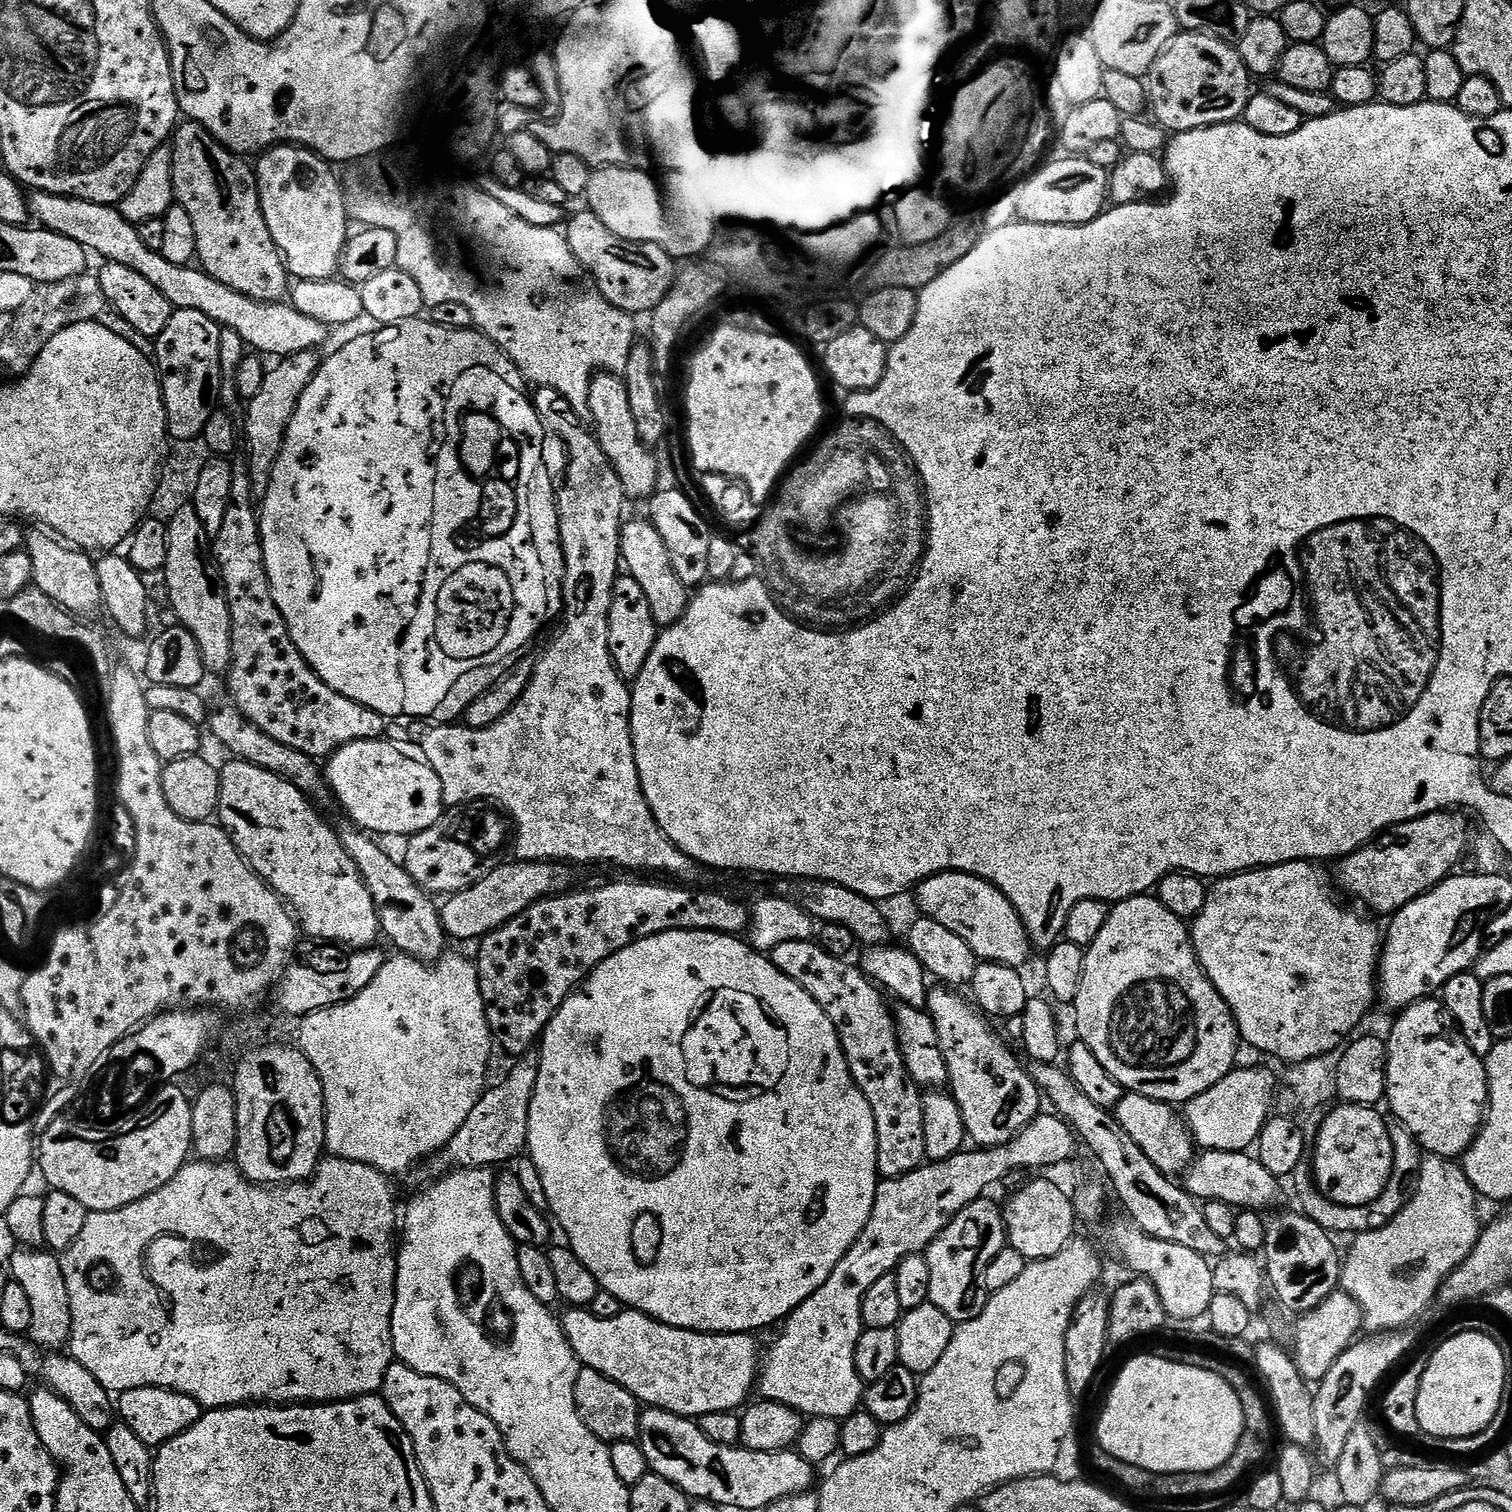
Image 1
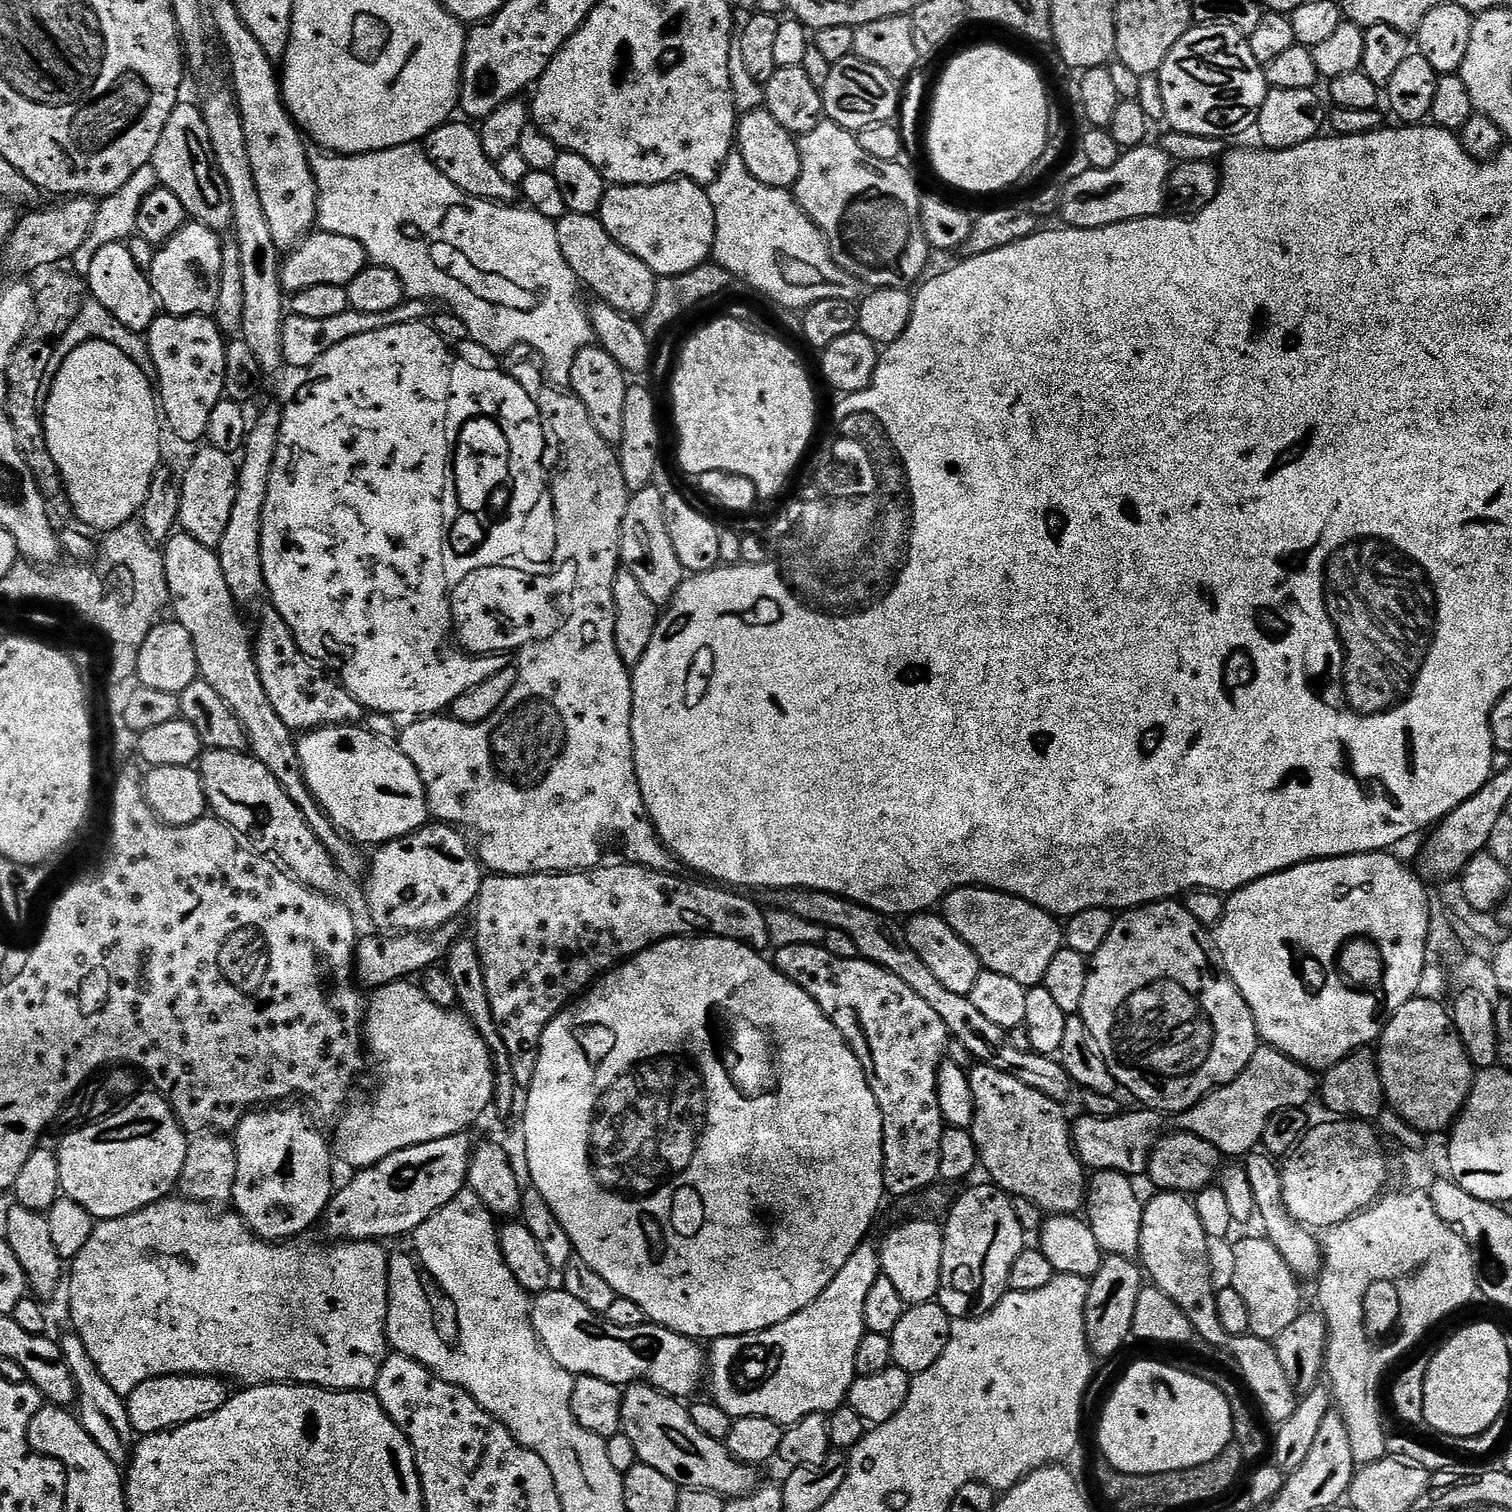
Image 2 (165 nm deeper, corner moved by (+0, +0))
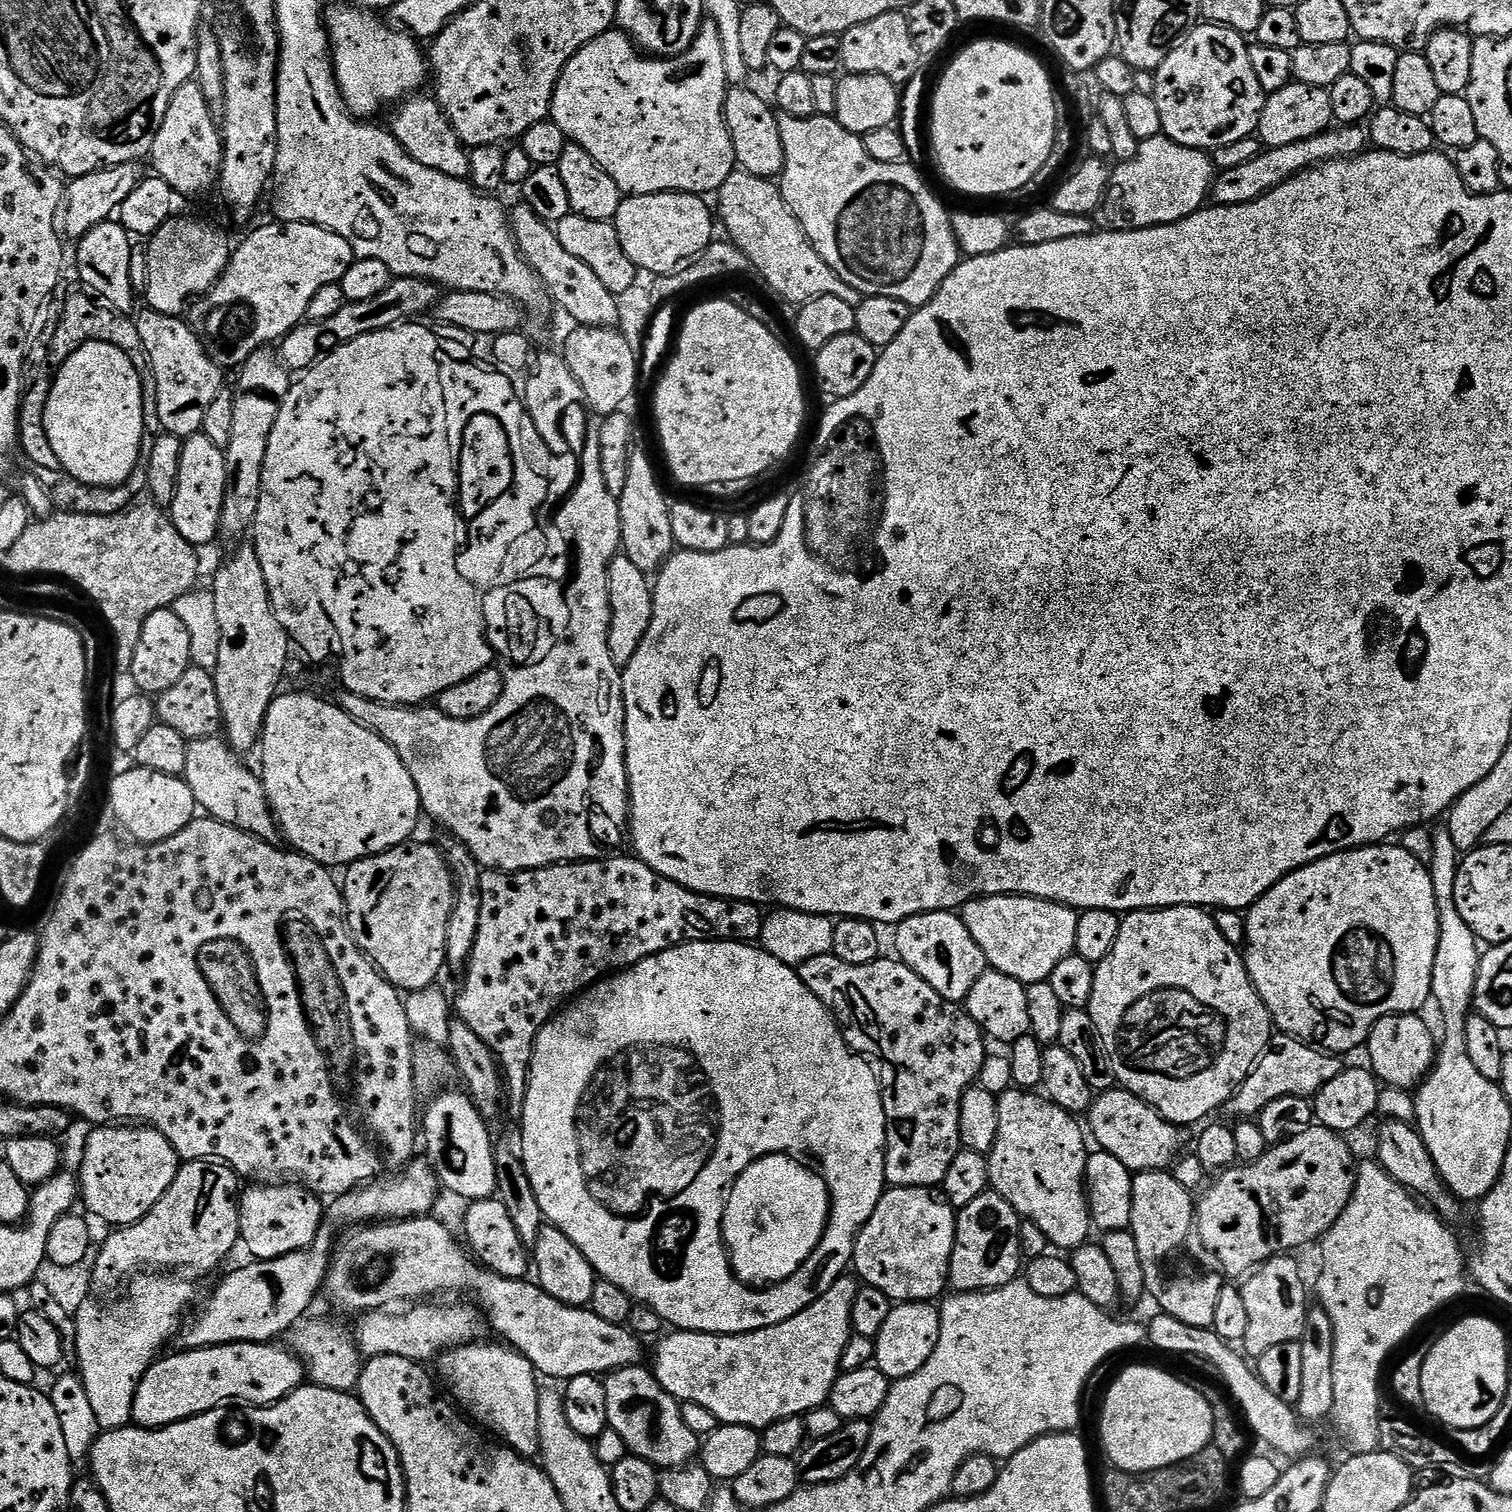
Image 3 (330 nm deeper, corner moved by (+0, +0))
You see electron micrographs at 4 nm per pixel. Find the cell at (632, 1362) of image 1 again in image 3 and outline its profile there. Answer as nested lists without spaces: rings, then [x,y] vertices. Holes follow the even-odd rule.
[[[413,1218],[391,1222],[373,1222],[349,1231],[344,1241],[335,1245],[332,1263],[328,1266],[326,1296],[348,1312],[364,1314],[388,1310],[405,1302],[424,1302],[436,1298],[439,1292],[452,1292],[464,1288],[471,1303],[482,1313],[487,1327],[492,1328],[516,1351],[522,1353],[541,1377],[553,1376],[559,1382],[567,1382],[579,1376],[600,1376],[616,1372],[619,1368],[639,1365],[641,1341],[625,1325],[602,1322],[598,1314],[587,1307],[571,1308],[569,1304],[550,1298],[541,1290],[539,1283],[531,1279],[511,1280],[477,1262],[463,1247],[456,1245],[452,1232],[433,1218]]]

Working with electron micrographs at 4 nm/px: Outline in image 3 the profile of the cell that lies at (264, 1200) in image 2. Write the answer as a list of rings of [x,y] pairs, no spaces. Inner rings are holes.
[[[295,1182],[245,1187],[239,1201],[240,1239],[252,1255],[249,1257],[256,1260],[273,1260],[310,1246],[326,1216],[321,1197]]]

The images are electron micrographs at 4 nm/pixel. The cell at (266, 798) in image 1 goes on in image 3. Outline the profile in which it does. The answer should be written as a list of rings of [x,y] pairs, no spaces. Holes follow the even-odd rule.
[[[219,735],[188,741],[186,770],[183,780],[190,786],[197,805],[213,820],[232,824],[259,840],[275,841],[278,836],[276,819],[264,793],[263,783],[255,771],[243,764],[241,757],[228,747]]]

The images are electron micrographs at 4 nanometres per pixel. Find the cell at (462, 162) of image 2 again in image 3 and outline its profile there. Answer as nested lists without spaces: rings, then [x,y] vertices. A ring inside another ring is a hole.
[[[413,94],[395,109],[397,112],[392,116],[390,135],[398,141],[402,150],[406,150],[406,154],[410,154],[410,158],[414,158],[414,162],[422,162],[422,166],[430,166],[430,170],[438,170],[438,174],[468,180],[469,149],[452,129],[452,124],[445,112],[440,109],[439,102],[431,95],[424,95]]]

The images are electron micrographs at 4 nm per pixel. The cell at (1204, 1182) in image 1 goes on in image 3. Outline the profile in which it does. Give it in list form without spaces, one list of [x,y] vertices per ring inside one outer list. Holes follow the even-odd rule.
[[[1119,1086],[1099,1093],[1086,1113],[1086,1119],[1087,1131],[1091,1139],[1092,1136],[1096,1139],[1095,1147],[1101,1152],[1114,1154],[1114,1158],[1133,1174],[1171,1169],[1181,1155],[1181,1129],[1169,1120],[1163,1120],[1145,1100]]]

